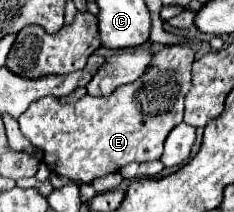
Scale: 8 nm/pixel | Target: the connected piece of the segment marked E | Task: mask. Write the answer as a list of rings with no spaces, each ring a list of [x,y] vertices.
[[[162,46],[154,52],[144,76],[120,86],[108,98],[86,94],[76,104],[60,104],[56,98],[36,100],[20,114],[20,132],[44,150],[44,162],[54,174],[76,182],[92,182],[130,162],[158,160],[164,138],[184,118],[184,98],[192,88],[192,64],[194,50],[190,46]]]

